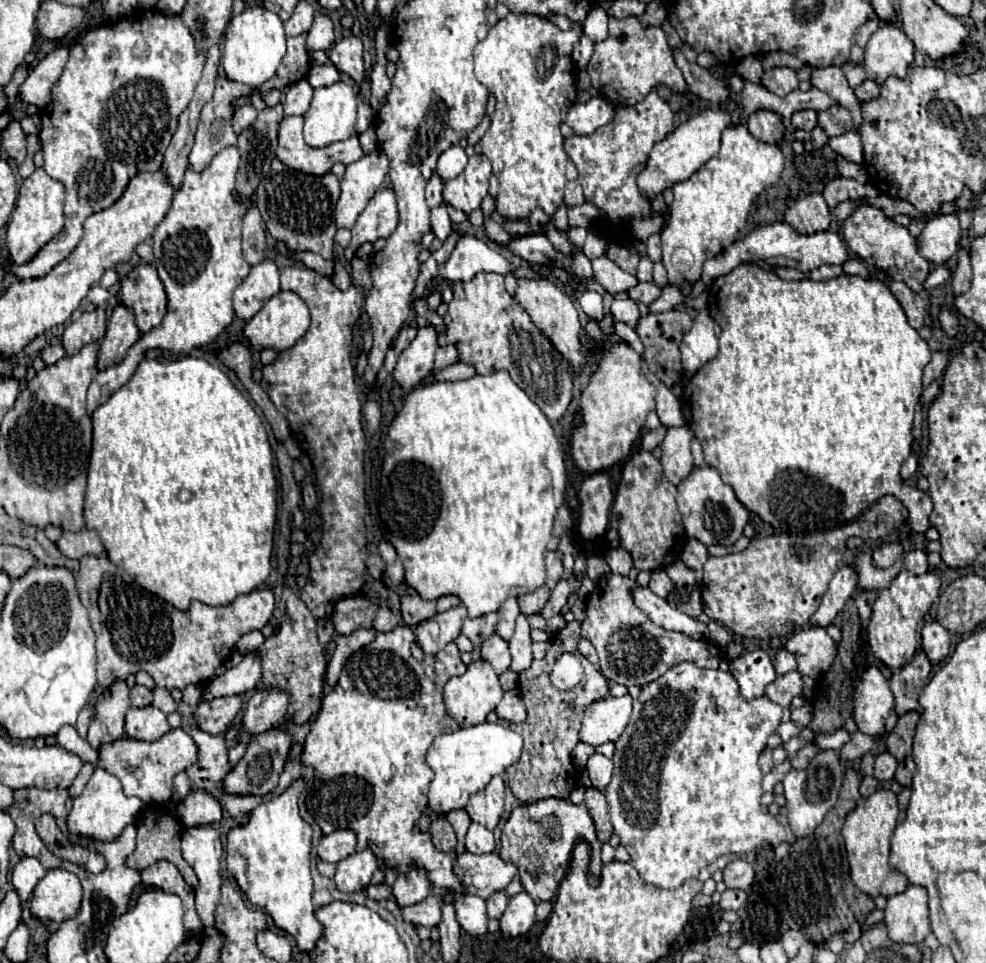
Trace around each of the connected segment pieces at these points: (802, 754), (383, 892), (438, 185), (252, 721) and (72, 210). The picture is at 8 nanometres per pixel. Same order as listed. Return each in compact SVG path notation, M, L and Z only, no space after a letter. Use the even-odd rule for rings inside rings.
M807 745L807 747L803 747L803 749L795 755L795 759L793 759L791 763L793 763L795 769L805 769L805 767L809 765L809 761L811 761L817 753L819 753L819 747L817 747L817 745Z
M369 885L367 889L365 889L365 893L367 893L367 897L369 899L373 899L373 901L383 901L383 899L387 899L389 895L391 895L391 887L389 885Z
M433 175L431 181L429 181L429 185L427 185L427 189L425 189L425 193L427 193L427 205L429 207L437 207L437 205L443 203L441 191L443 191L443 181L437 175Z
M257 691L247 703L241 731L247 735L259 735L269 731L271 727L279 725L279 721L283 721L287 705L289 695L285 695L283 691Z
M147 9L147 11L141 11L141 13L135 13L127 19L119 19L115 23L109 23L109 25L99 25L97 29L91 29L89 33L85 33L85 37L77 39L77 43L71 47L71 53L69 53L69 59L67 59L67 65L61 73L61 77L57 79L57 83L53 85L51 89L51 105L47 105L43 111L41 111L41 133L39 133L39 139L41 139L41 147L43 147L43 159L45 159L45 165L43 169L47 171L47 175L55 181L61 181L65 185L65 205L64 205L64 216L65 216L65 226L63 231L59 235L55 235L29 263L25 265L15 265L9 261L7 269L13 271L19 279L35 279L35 277L43 277L47 275L59 261L63 261L78 245L79 241L83 236L83 223L87 217L93 213L99 212L101 210L109 208L125 191L127 183L139 173L137 167L153 167L153 161L163 161L163 151L167 149L175 129L177 129L177 119L179 115L183 113L183 109L189 105L189 101L193 99L193 91L195 91L195 85L199 83L199 77L203 73L203 65L205 65L205 53L197 49L197 43L195 43L195 37L191 35L189 27L183 23L181 15L165 15L161 11L155 13L155 9ZM95 191L109 191L108 194L100 196L96 201L90 202L86 199L80 199L78 195L95 195Z

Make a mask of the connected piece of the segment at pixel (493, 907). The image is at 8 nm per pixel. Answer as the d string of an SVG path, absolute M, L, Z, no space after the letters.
M499 891L499 893L493 893L485 903L487 903L487 917L491 917L491 919L499 919L499 917L503 915L503 911L505 911L509 899L505 897L503 891Z

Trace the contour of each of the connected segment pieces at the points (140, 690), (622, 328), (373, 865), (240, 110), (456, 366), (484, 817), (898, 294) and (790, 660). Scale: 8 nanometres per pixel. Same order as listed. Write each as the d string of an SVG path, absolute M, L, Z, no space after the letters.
M135 685L135 687L131 689L131 705L133 705L133 707L147 707L147 705L151 705L151 703L153 703L153 695L151 695L151 691L149 691L147 687Z
M615 323L615 329L617 329L617 335L619 335L623 341L627 341L639 355L643 355L643 345L641 345L635 329L631 329L631 327L625 325L625 323Z
M365 849L361 853L353 853L347 859L339 861L333 881L337 889L343 893L363 891L369 885L375 869L377 869L377 857L373 855L373 851Z
M233 105L233 131L241 133L245 127L249 127L257 119L257 111L251 105Z
M453 363L449 367L445 367L443 371L435 373L435 381L461 381L461 379L469 379L473 377L477 371L473 365L467 365L467 363Z
M495 775L483 791L471 795L465 811L469 813L471 821L477 821L489 831L493 831L503 813L503 799L505 799L505 781L499 775Z
M887 281L887 287L895 295L895 299L901 303L901 307L903 307L907 319L909 319L909 325L913 329L921 329L923 327L923 311L927 311L927 305L925 305L923 297L913 293L901 281Z
M781 649L781 651L775 655L773 665L775 665L775 671L777 671L779 675L783 675L783 673L789 673L789 671L795 671L795 669L797 669L795 655L793 655L793 653L789 653L787 649Z

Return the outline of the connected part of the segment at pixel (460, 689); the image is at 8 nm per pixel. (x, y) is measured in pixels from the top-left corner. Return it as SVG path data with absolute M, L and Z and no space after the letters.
M483 659L473 661L463 675L449 679L445 685L447 715L455 719L459 727L471 727L471 725L483 723L485 717L497 707L501 697L503 697L503 689L499 685L499 677L493 671L493 667L489 667L489 663L485 663Z

